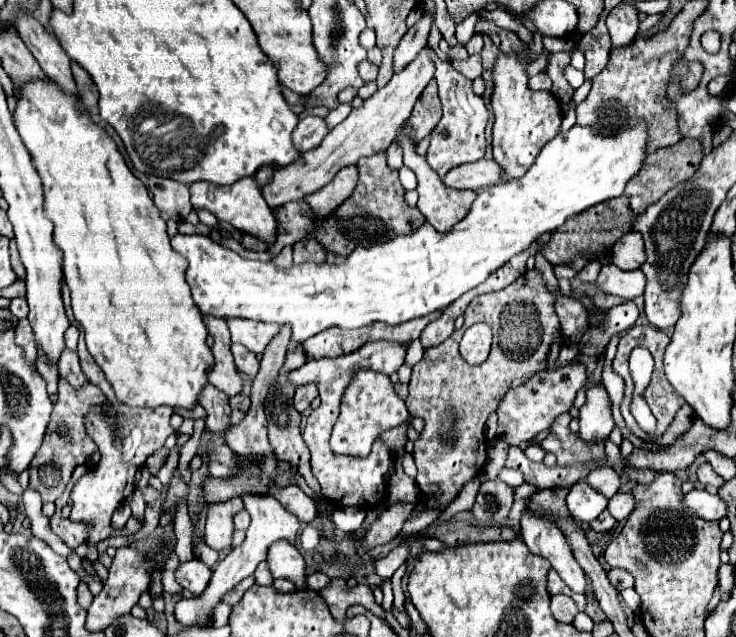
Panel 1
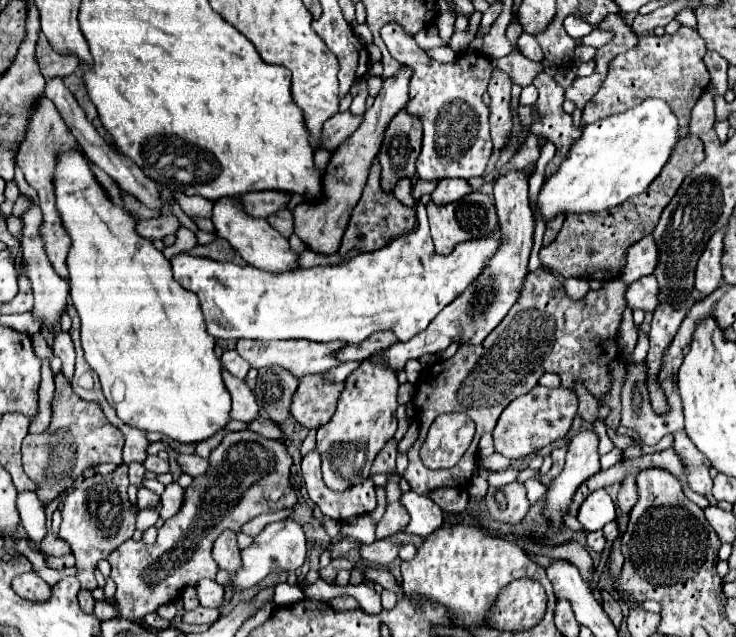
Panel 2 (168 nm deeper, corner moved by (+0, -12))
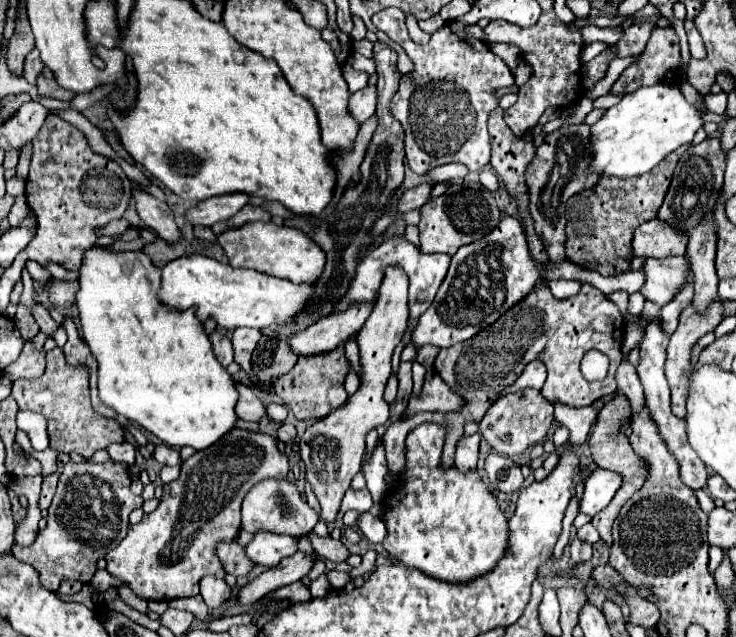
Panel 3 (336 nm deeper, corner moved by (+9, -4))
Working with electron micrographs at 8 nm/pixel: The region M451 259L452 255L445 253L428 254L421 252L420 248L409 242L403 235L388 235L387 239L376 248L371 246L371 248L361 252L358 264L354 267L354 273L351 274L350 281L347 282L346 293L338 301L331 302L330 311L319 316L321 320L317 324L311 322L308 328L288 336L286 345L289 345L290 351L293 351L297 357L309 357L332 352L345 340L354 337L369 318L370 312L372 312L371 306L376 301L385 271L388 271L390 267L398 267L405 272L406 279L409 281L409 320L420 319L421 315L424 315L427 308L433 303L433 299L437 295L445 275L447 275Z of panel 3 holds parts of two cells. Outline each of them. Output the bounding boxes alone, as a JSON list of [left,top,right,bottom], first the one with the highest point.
[[327,235,452,320],[286,303,372,357]]

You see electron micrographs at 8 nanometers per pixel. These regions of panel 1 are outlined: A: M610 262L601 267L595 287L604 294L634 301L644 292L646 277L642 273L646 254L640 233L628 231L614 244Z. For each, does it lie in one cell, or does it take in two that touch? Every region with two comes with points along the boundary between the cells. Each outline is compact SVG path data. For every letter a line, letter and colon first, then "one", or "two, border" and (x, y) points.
A: two, border (610, 262), (624, 270), (640, 269)

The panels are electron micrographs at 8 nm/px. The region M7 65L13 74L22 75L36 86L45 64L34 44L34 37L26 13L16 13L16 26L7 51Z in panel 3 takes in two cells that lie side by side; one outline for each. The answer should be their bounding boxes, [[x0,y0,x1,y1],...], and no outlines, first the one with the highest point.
[[7,13,35,75],[22,47,45,86]]

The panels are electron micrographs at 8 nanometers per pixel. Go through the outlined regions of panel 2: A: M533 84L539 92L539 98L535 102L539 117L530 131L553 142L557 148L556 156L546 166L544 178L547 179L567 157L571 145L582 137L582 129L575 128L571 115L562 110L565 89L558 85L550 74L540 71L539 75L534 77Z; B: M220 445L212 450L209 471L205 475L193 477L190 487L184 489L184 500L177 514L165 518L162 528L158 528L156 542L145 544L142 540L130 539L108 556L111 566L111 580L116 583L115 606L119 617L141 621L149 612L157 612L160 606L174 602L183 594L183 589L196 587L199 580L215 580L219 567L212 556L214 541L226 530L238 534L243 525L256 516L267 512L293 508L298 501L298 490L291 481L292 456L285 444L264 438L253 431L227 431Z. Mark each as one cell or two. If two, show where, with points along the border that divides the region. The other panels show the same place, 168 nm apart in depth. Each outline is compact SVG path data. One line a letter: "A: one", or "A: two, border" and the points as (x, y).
A: one
B: one

